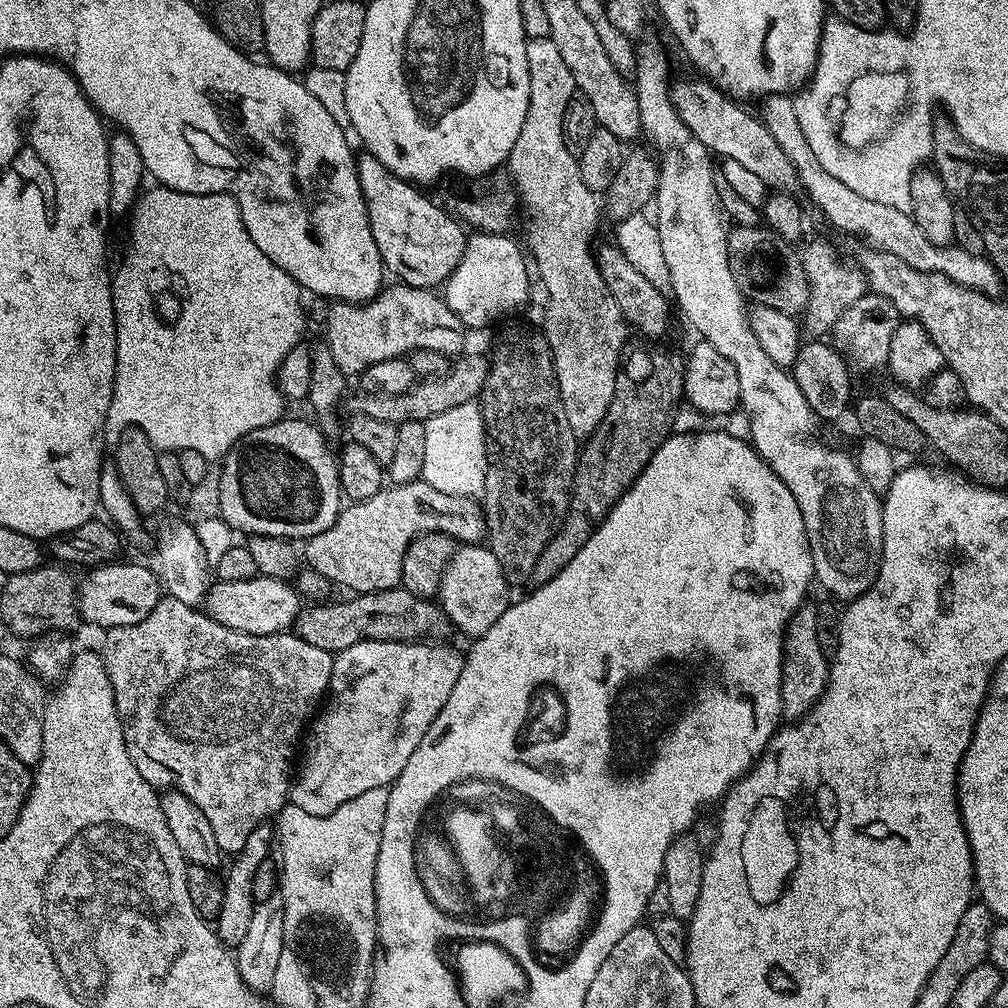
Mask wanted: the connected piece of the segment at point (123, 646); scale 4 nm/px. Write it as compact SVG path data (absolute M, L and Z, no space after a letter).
M167 594L161 595L158 606L154 606L154 610L150 610L150 614L142 618L142 622L109 628L103 636L102 655L106 674L114 690L114 702L118 710L118 718L122 722L126 750L134 766L138 766L138 774L142 774L142 778L146 778L146 782L150 782L157 790L175 790L186 794L186 798L190 798L190 802L194 802L194 806L198 806L198 810L206 814L206 822L210 822L214 830L214 838L218 838L221 853L240 852L242 846L246 846L246 838L254 834L256 827L271 821L284 809L284 805L289 803L288 791L294 783L294 765L298 760L298 745L305 735L306 725L313 719L314 713L325 699L332 673L333 653L318 650L318 646L310 646L310 642L306 642L291 631L275 632L269 636L255 636L238 630L230 630L218 621L211 620L207 612L197 610Z

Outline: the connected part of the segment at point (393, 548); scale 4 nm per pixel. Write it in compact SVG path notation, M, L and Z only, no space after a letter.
M422 478L405 484L389 483L380 488L378 494L374 494L374 498L357 500L341 507L334 526L330 526L330 530L322 534L311 536L303 545L302 560L307 567L325 575L333 585L341 584L342 587L349 588L349 593L390 590L401 587L402 558L406 558L406 550L410 542L414 542L414 538L427 532L441 532L453 540L458 536L464 536L464 540L477 540L483 521L483 507L471 496L442 494L442 490L434 490L434 486L430 486Z

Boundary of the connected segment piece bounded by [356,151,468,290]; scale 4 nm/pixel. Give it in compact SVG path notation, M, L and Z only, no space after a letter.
M361 151L356 156L358 184L362 186L362 198L366 202L366 214L370 218L370 234L374 234L374 246L382 258L385 269L392 272L401 284L415 288L439 289L452 276L452 271L465 259L468 247L466 228L451 211L439 208L411 180L403 180L398 174L386 170L378 158Z

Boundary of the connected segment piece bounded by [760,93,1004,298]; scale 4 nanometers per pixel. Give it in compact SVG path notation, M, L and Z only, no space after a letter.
M780 93L763 99L760 117L774 140L778 142L790 158L796 169L803 192L805 191L813 204L826 216L827 220L838 229L866 238L873 247L883 252L894 254L907 265L924 273L940 272L944 277L958 282L964 288L972 288L985 292L990 297L999 297L1003 279L996 265L987 257L972 255L969 251L951 245L932 244L922 228L918 226L911 213L904 210L895 210L892 206L885 206L877 200L862 198L850 187L845 186L832 174L823 169L822 164L814 155L814 150L806 140L802 128L798 125L796 103L791 95Z

